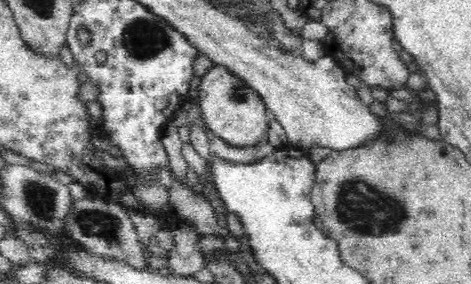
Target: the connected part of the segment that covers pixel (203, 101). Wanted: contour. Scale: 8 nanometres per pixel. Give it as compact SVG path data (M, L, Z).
M213 63L200 77L198 103L203 117L202 125L228 145L245 148L262 143L263 135L269 128L267 107L259 93L227 67Z

